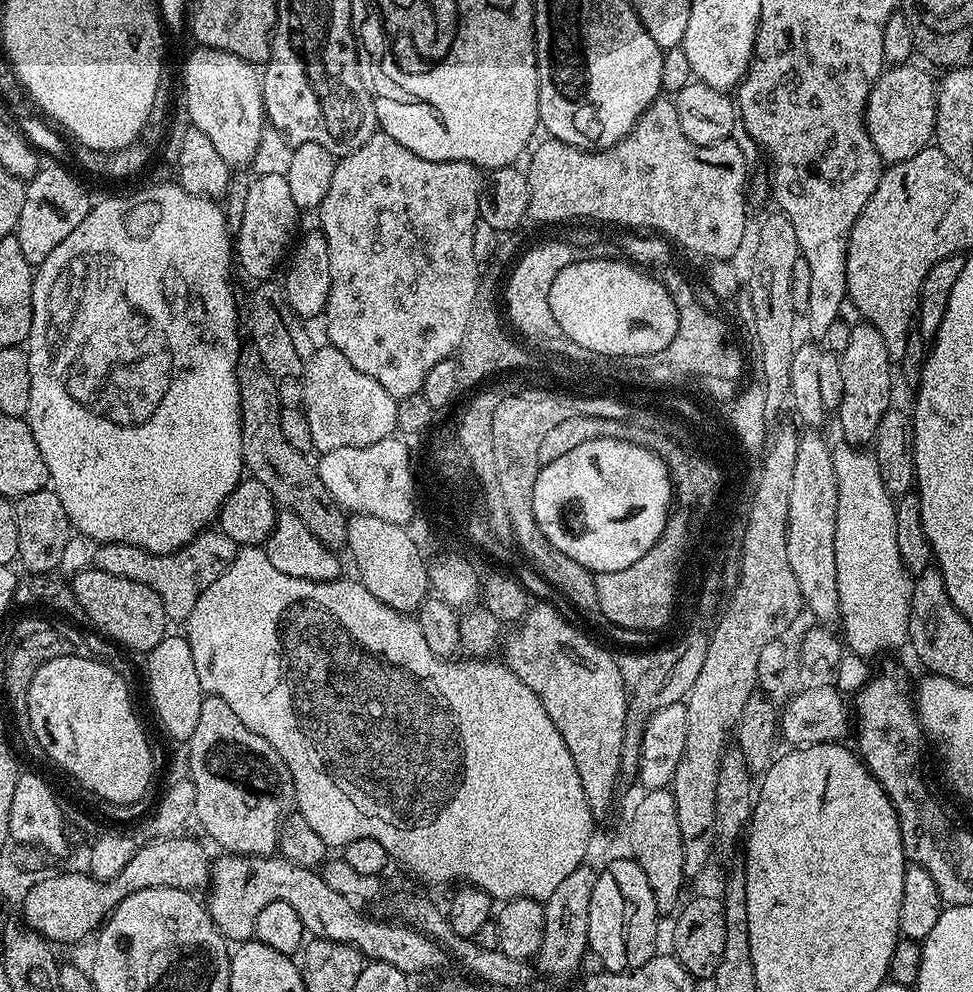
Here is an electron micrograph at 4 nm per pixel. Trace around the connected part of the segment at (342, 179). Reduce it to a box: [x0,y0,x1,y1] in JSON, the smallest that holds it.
[318,131,486,398]

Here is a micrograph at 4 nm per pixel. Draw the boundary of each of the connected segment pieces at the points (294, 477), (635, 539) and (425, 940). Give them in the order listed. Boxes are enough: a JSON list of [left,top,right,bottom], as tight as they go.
[[238,346,348,550],[533,438,674,574],[206,854,450,974]]

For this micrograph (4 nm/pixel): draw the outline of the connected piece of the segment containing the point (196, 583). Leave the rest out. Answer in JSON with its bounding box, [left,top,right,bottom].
[95,530,238,621]

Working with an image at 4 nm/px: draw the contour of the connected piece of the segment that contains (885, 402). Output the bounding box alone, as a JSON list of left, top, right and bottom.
[838,322,894,446]

